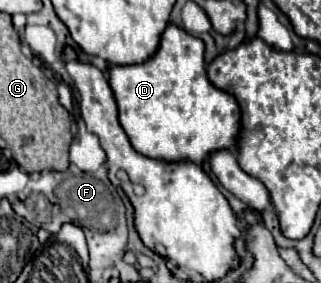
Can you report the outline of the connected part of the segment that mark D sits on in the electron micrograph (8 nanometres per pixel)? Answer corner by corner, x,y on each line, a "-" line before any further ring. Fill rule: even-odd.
169,24
151,60
133,66
111,66
109,84
119,106
119,122
139,154
163,162
203,164
213,152
237,152
241,110
229,92
221,92
209,82
203,50
199,38

